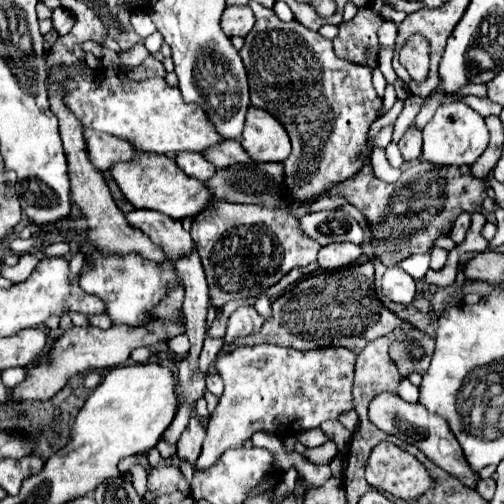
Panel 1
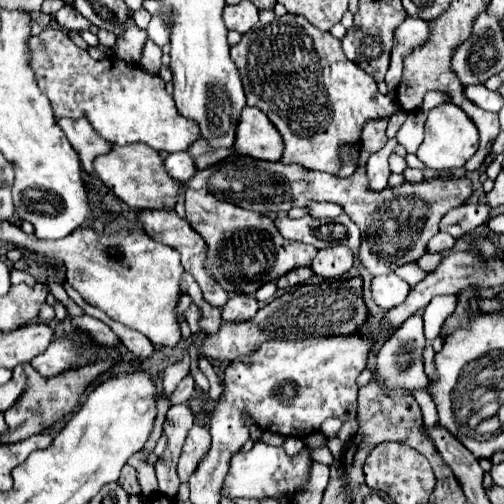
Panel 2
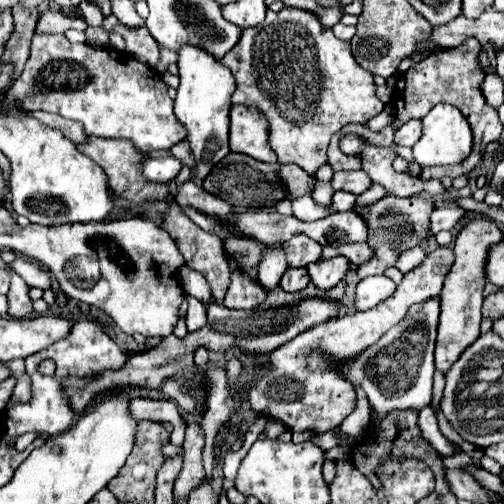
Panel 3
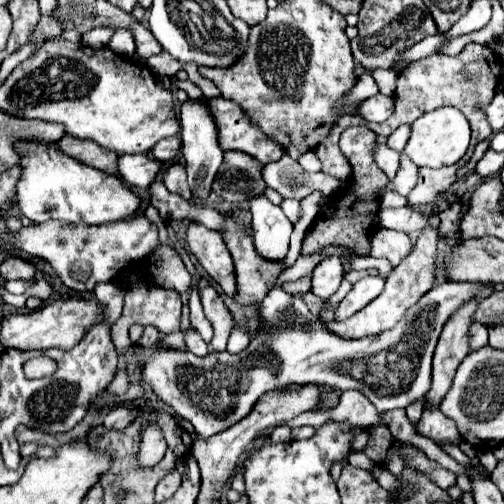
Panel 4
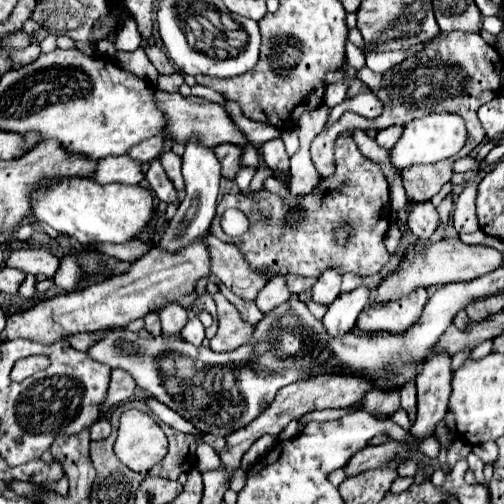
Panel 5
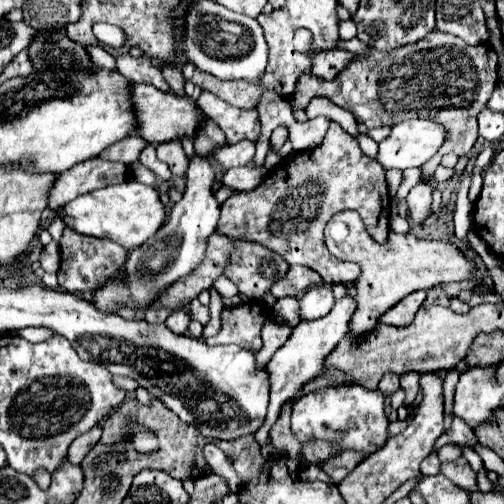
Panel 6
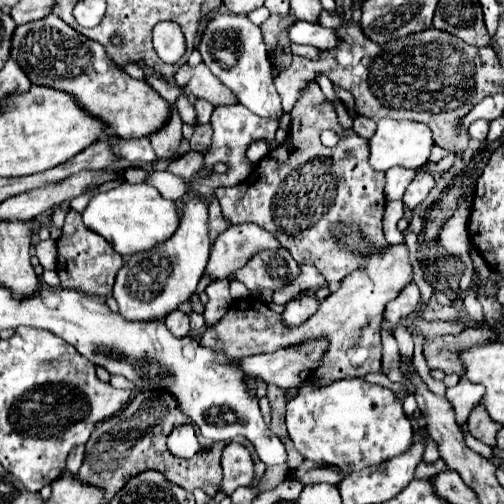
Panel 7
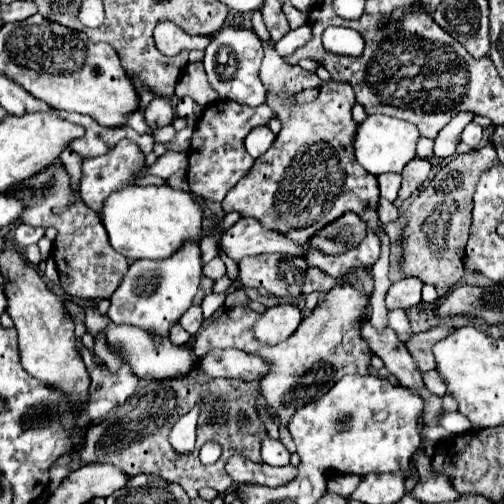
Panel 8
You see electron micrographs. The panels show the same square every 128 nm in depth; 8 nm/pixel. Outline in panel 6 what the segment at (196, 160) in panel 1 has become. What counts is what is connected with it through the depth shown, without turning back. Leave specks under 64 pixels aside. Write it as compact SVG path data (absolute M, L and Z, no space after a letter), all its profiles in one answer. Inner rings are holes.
M92 158L76 164L68 172L56 176L50 192L48 192L48 210L58 210L76 196L88 194L92 190L100 190L112 184L120 184L128 178L128 166L120 162L106 162L100 158Z

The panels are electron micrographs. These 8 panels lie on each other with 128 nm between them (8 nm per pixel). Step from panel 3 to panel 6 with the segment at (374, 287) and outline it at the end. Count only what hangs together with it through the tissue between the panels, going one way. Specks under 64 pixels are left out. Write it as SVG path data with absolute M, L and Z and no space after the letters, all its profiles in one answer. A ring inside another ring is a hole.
M350 298L336 300L334 308L324 318L318 318L314 322L300 322L294 328L292 336L286 340L286 344L276 350L276 354L272 356L272 360L266 366L268 378L270 378L269 405L264 424L256 436L258 442L268 438L268 432L278 418L280 404L284 404L286 400L292 400L292 396L296 396L298 388L304 388L304 384L308 384L308 380L316 380L316 376L332 376L332 380L344 380L344 372L340 372L340 368L326 366L326 356L348 334L348 320L354 310L356 310L354 300L350 300Z

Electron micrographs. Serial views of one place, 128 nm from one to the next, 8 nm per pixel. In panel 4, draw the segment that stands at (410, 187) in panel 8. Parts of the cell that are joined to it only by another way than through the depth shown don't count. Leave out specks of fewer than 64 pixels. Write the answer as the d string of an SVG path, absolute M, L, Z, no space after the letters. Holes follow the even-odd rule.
M426 226L420 232L418 242L414 244L412 252L386 278L384 292L376 300L372 300L372 304L364 306L364 310L356 312L352 318L342 320L342 322L328 322L328 330L332 330L334 334L338 334L342 338L362 338L362 336L370 336L370 334L380 334L384 330L392 330L398 324L398 320L406 314L406 310L410 306L414 306L432 288L436 244L438 244L438 228Z

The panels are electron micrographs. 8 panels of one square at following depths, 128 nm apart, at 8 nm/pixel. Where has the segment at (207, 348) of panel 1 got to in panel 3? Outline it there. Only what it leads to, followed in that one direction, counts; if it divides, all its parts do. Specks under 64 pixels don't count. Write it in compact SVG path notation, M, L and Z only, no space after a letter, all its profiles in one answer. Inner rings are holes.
M134 398L130 400L130 416L134 420L154 420L154 422L170 422L174 426L172 432L172 444L182 444L184 434L184 420L178 412L178 406L174 402L164 400L146 400L146 398Z

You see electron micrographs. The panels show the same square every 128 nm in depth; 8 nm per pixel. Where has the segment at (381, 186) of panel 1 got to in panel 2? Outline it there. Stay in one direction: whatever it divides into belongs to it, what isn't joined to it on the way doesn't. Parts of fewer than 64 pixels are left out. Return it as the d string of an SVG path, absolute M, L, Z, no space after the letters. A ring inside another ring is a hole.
M364 150L364 154L360 154L360 166L352 174L352 178L342 180L326 172L300 168L296 164L266 162L232 154L228 156L228 160L220 160L220 164L212 164L196 172L196 176L188 180L188 186L204 188L218 200L228 200L240 208L260 214L286 214L290 208L306 206L310 200L338 202L362 232L362 244L358 250L360 264L372 276L382 276L424 254L428 240L438 232L440 218L448 210L464 204L470 198L472 184L468 178L426 178L420 184L406 182L400 188L372 192L366 180L368 156L370 150Z

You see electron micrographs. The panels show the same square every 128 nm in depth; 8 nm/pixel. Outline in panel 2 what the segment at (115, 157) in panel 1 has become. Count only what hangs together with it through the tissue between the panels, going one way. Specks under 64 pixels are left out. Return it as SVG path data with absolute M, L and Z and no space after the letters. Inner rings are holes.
M60 118L58 126L64 130L70 144L78 150L84 168L92 174L92 160L104 152L110 150L110 144L100 138L94 128L88 124L88 120L72 120L72 118Z

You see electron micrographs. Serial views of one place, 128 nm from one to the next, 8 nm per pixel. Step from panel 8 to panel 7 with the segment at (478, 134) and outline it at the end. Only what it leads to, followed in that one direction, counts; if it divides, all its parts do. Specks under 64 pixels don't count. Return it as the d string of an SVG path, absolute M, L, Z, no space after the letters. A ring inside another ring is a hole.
M486 120L472 122L470 128L468 128L468 134L470 134L472 140L480 140L482 142L486 138L486 134L488 134L488 122Z

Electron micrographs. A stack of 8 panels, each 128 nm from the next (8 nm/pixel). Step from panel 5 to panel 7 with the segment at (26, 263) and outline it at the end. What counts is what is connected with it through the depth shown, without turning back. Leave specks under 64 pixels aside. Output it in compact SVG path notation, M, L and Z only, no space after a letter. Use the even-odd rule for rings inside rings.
M44 240L36 244L36 258L40 260L44 270L54 270L56 268L56 242L54 240Z

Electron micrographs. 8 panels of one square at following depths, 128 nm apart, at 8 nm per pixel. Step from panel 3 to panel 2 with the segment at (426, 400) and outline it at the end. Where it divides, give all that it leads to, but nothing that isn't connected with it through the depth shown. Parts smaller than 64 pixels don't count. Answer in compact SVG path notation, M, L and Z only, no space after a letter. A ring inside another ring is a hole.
M412 314L408 320L402 322L402 326L388 336L378 354L376 354L376 364L372 368L372 374L376 376L376 380L380 380L380 384L384 384L384 388L388 388L388 392L394 392L396 388L408 388L408 392L414 392L418 388L428 388L430 380L424 372L424 362L422 362L422 354L426 348L426 336L424 336L424 320L422 314Z

